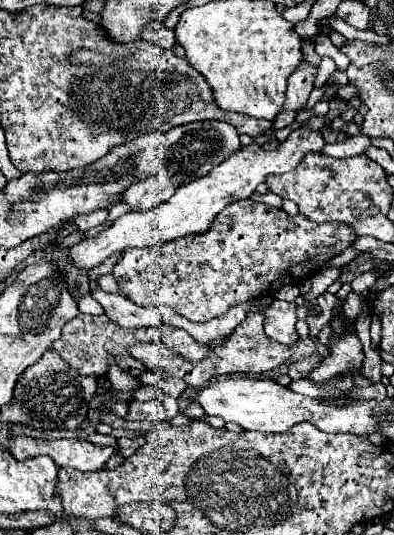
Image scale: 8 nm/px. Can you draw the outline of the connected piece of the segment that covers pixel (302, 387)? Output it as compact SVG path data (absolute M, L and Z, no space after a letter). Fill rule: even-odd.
M292 380L288 384L288 388L292 392L298 392L298 394L304 394L304 396L310 396L310 398L312 398L312 392L316 392L316 396L320 396L320 392L322 392L320 386L314 384L314 382L310 382L310 380Z

